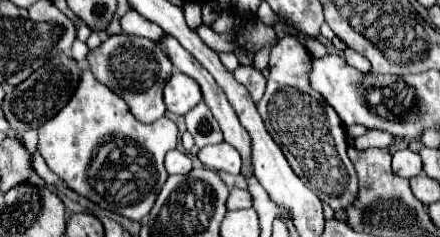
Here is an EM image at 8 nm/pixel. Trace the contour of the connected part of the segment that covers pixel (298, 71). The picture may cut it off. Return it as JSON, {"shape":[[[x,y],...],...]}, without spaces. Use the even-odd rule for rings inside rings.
{"shape":[[[294,34],[276,38],[270,48],[270,76],[266,94],[258,102],[258,112],[266,124],[266,130],[282,148],[294,174],[308,186],[322,202],[328,202],[334,210],[344,210],[354,202],[358,194],[358,176],[346,154],[346,132],[342,120],[326,100],[310,88],[310,54]]]}

